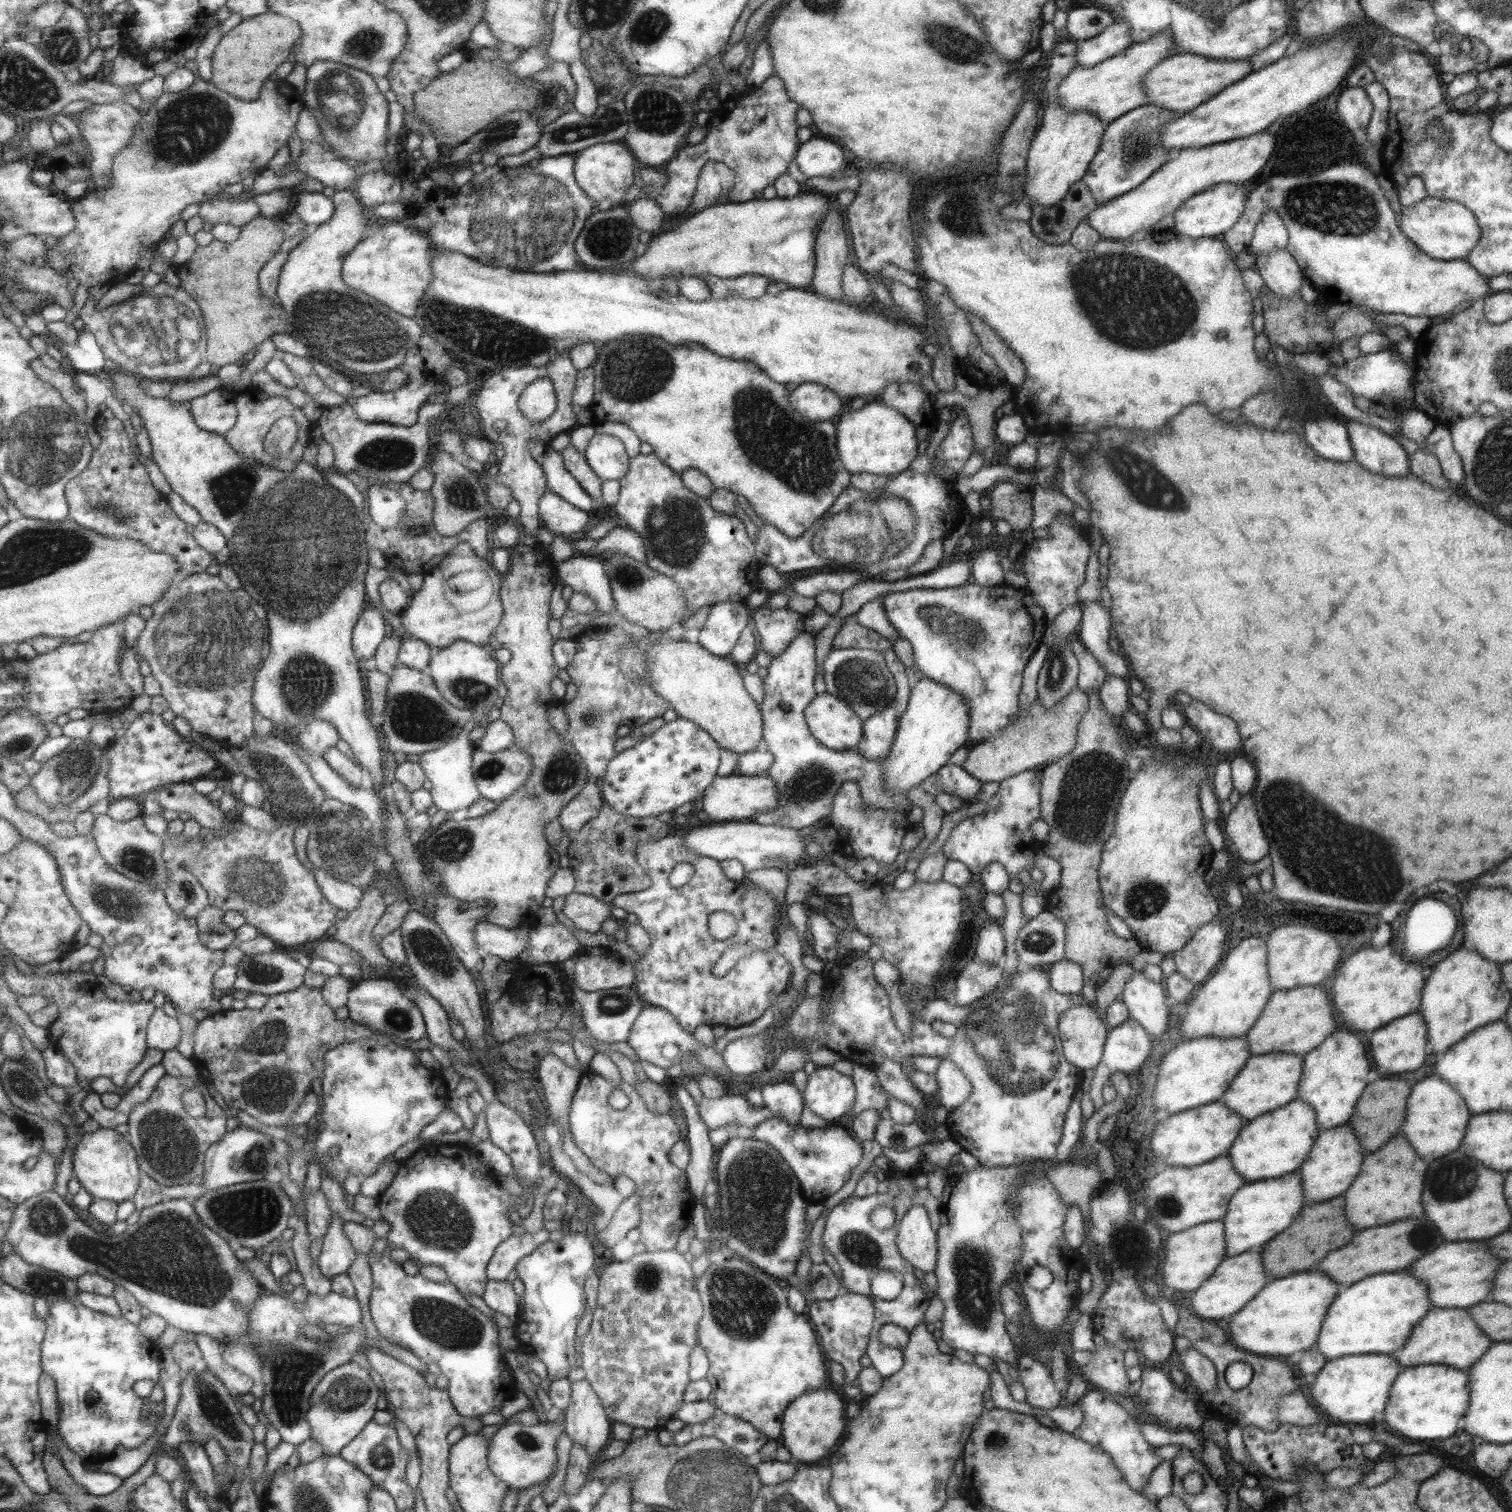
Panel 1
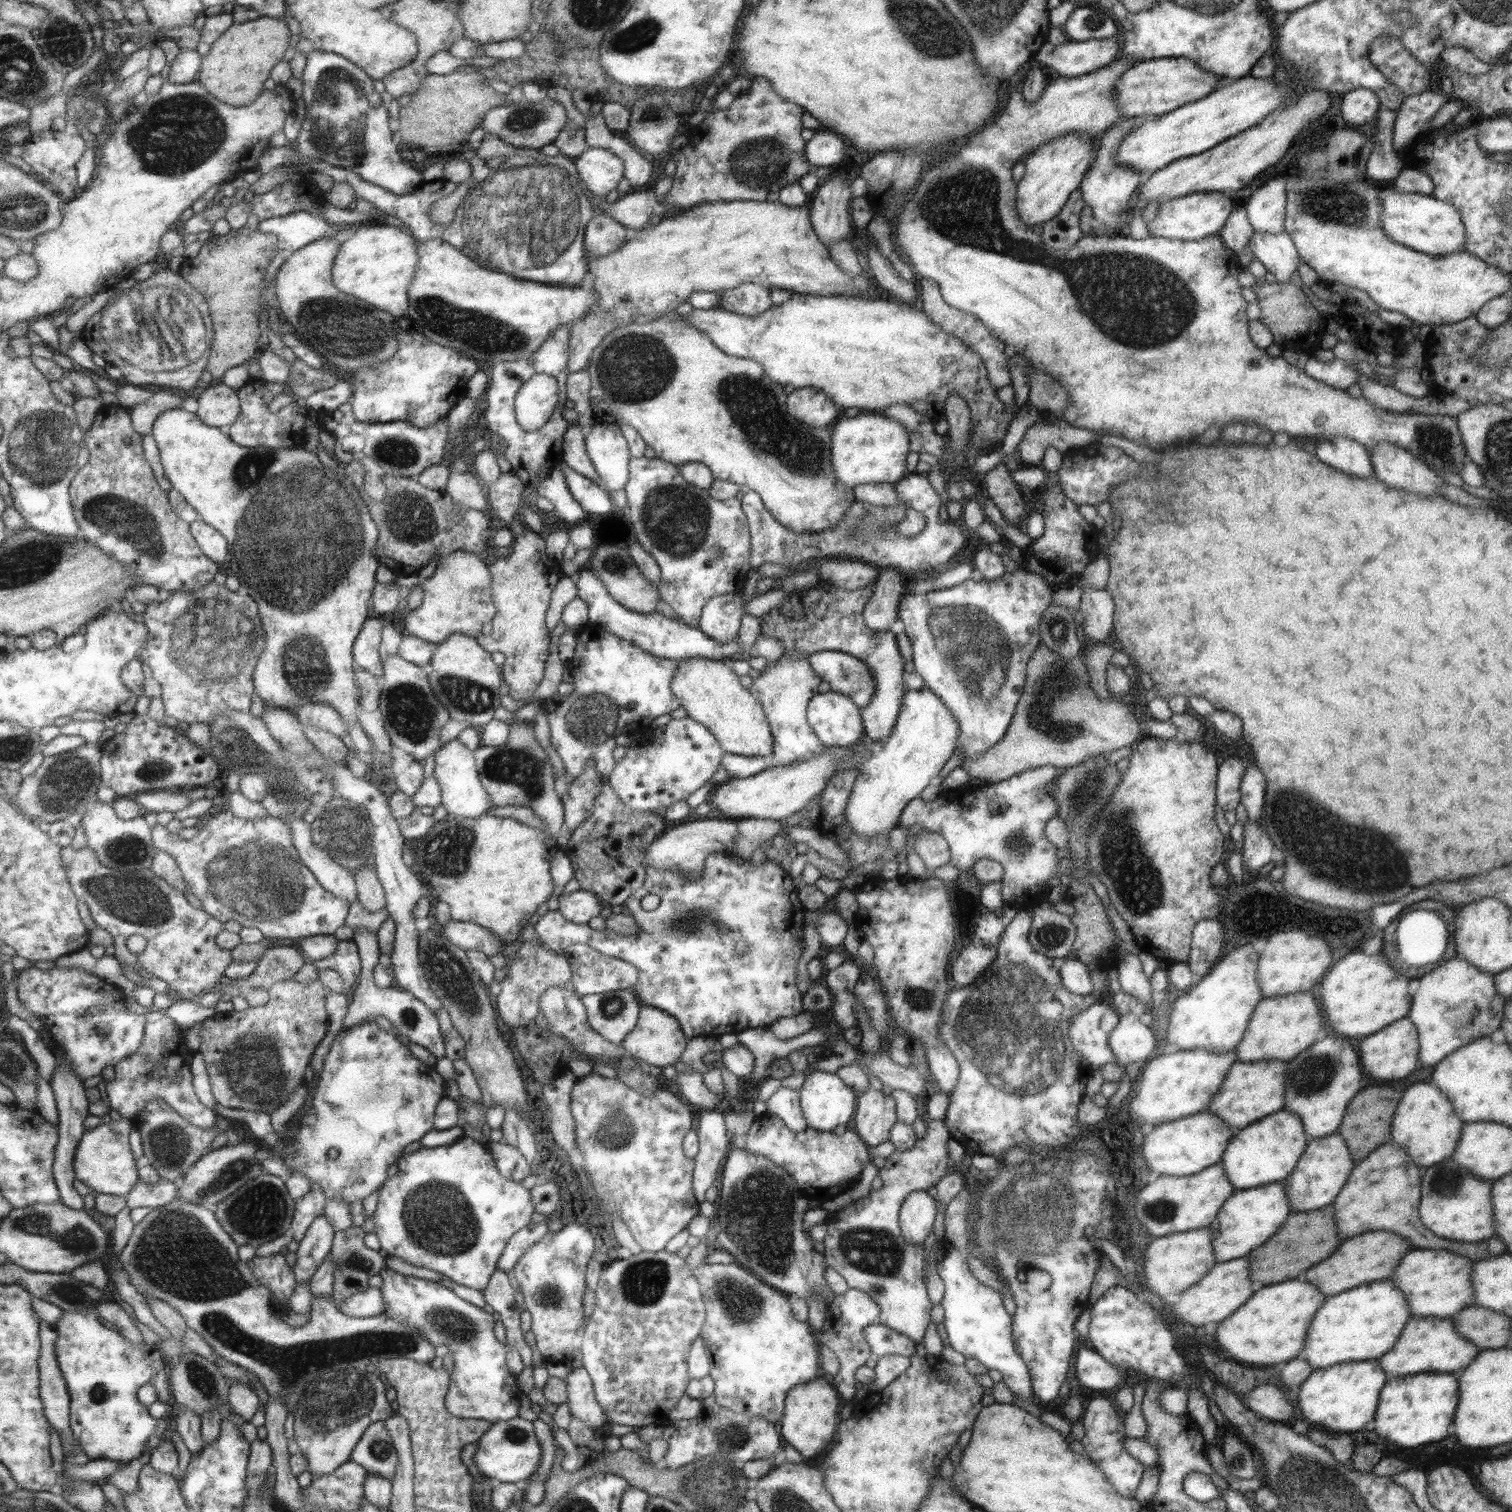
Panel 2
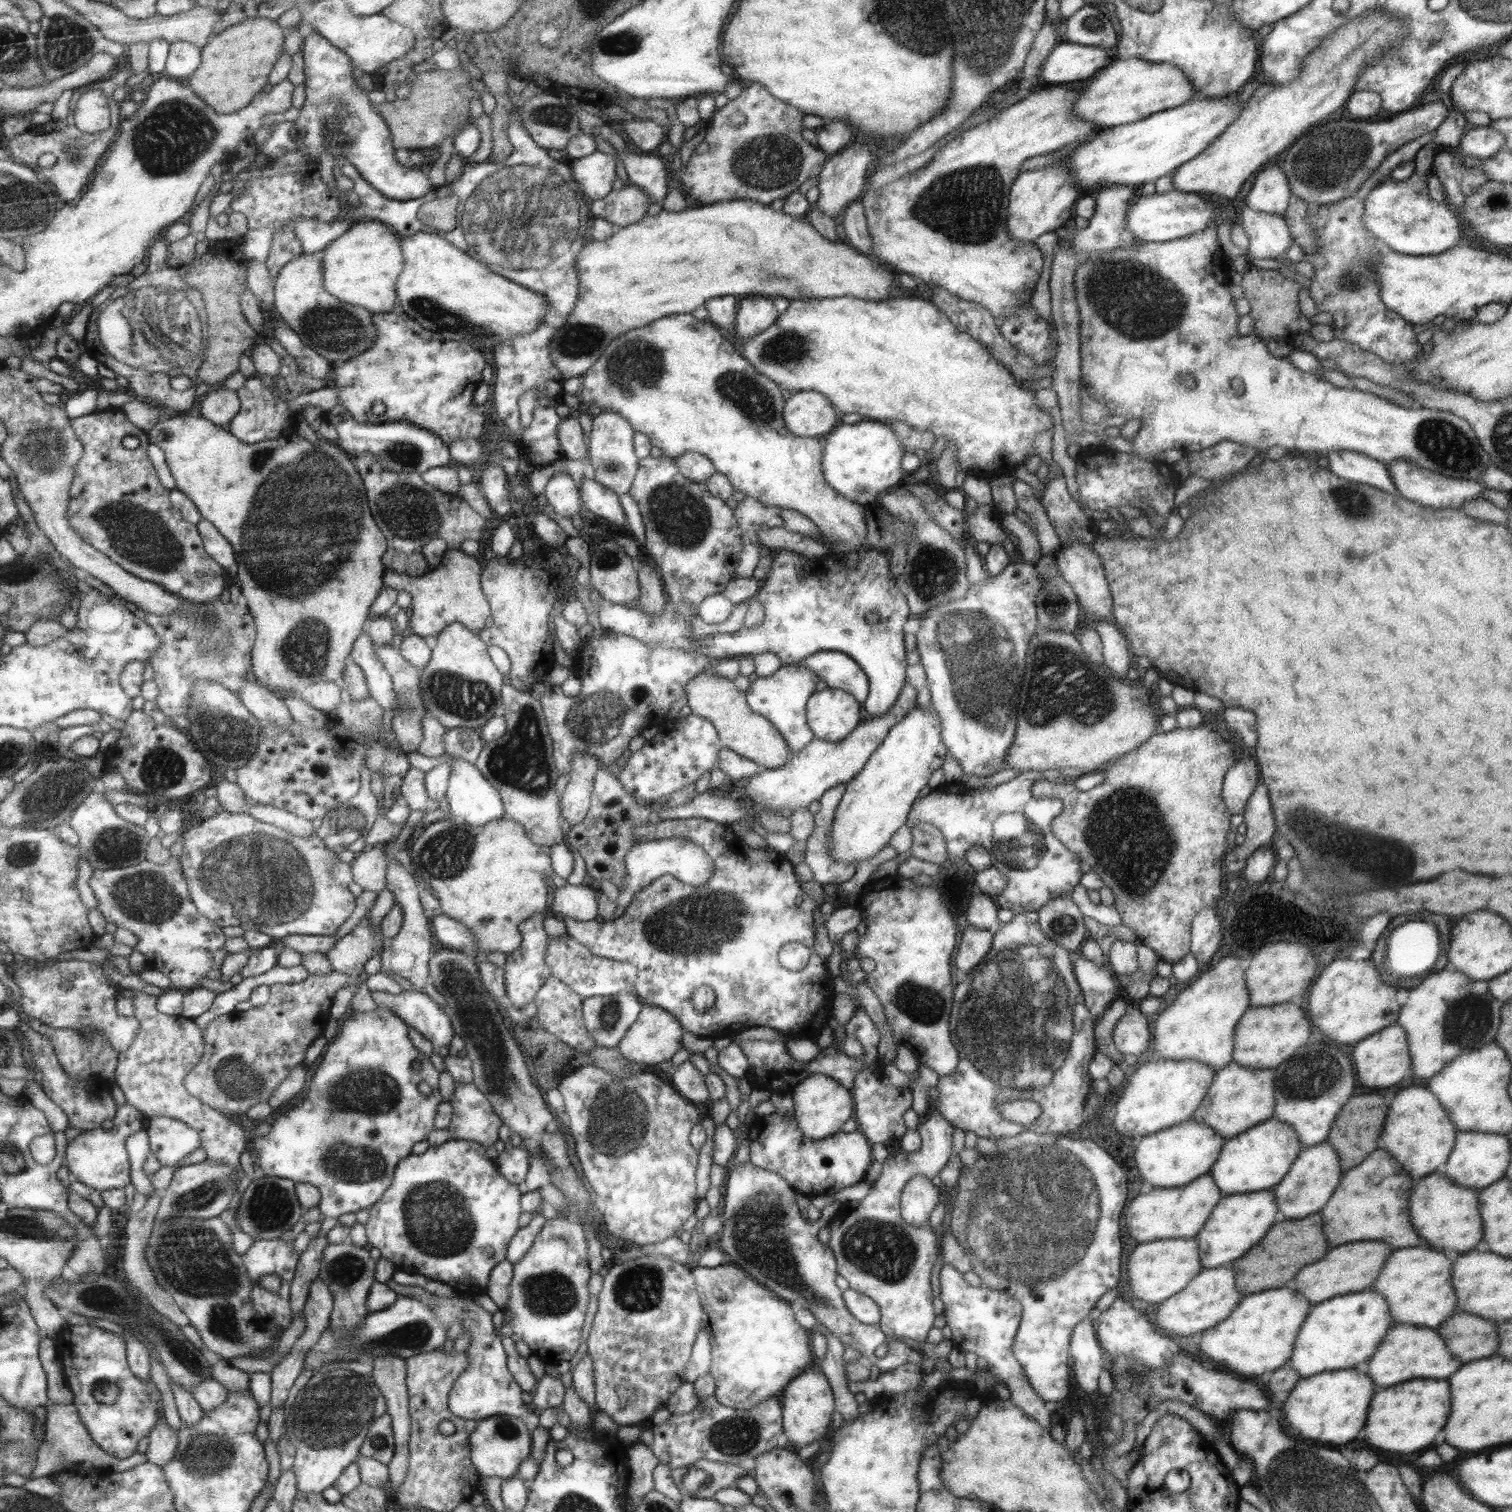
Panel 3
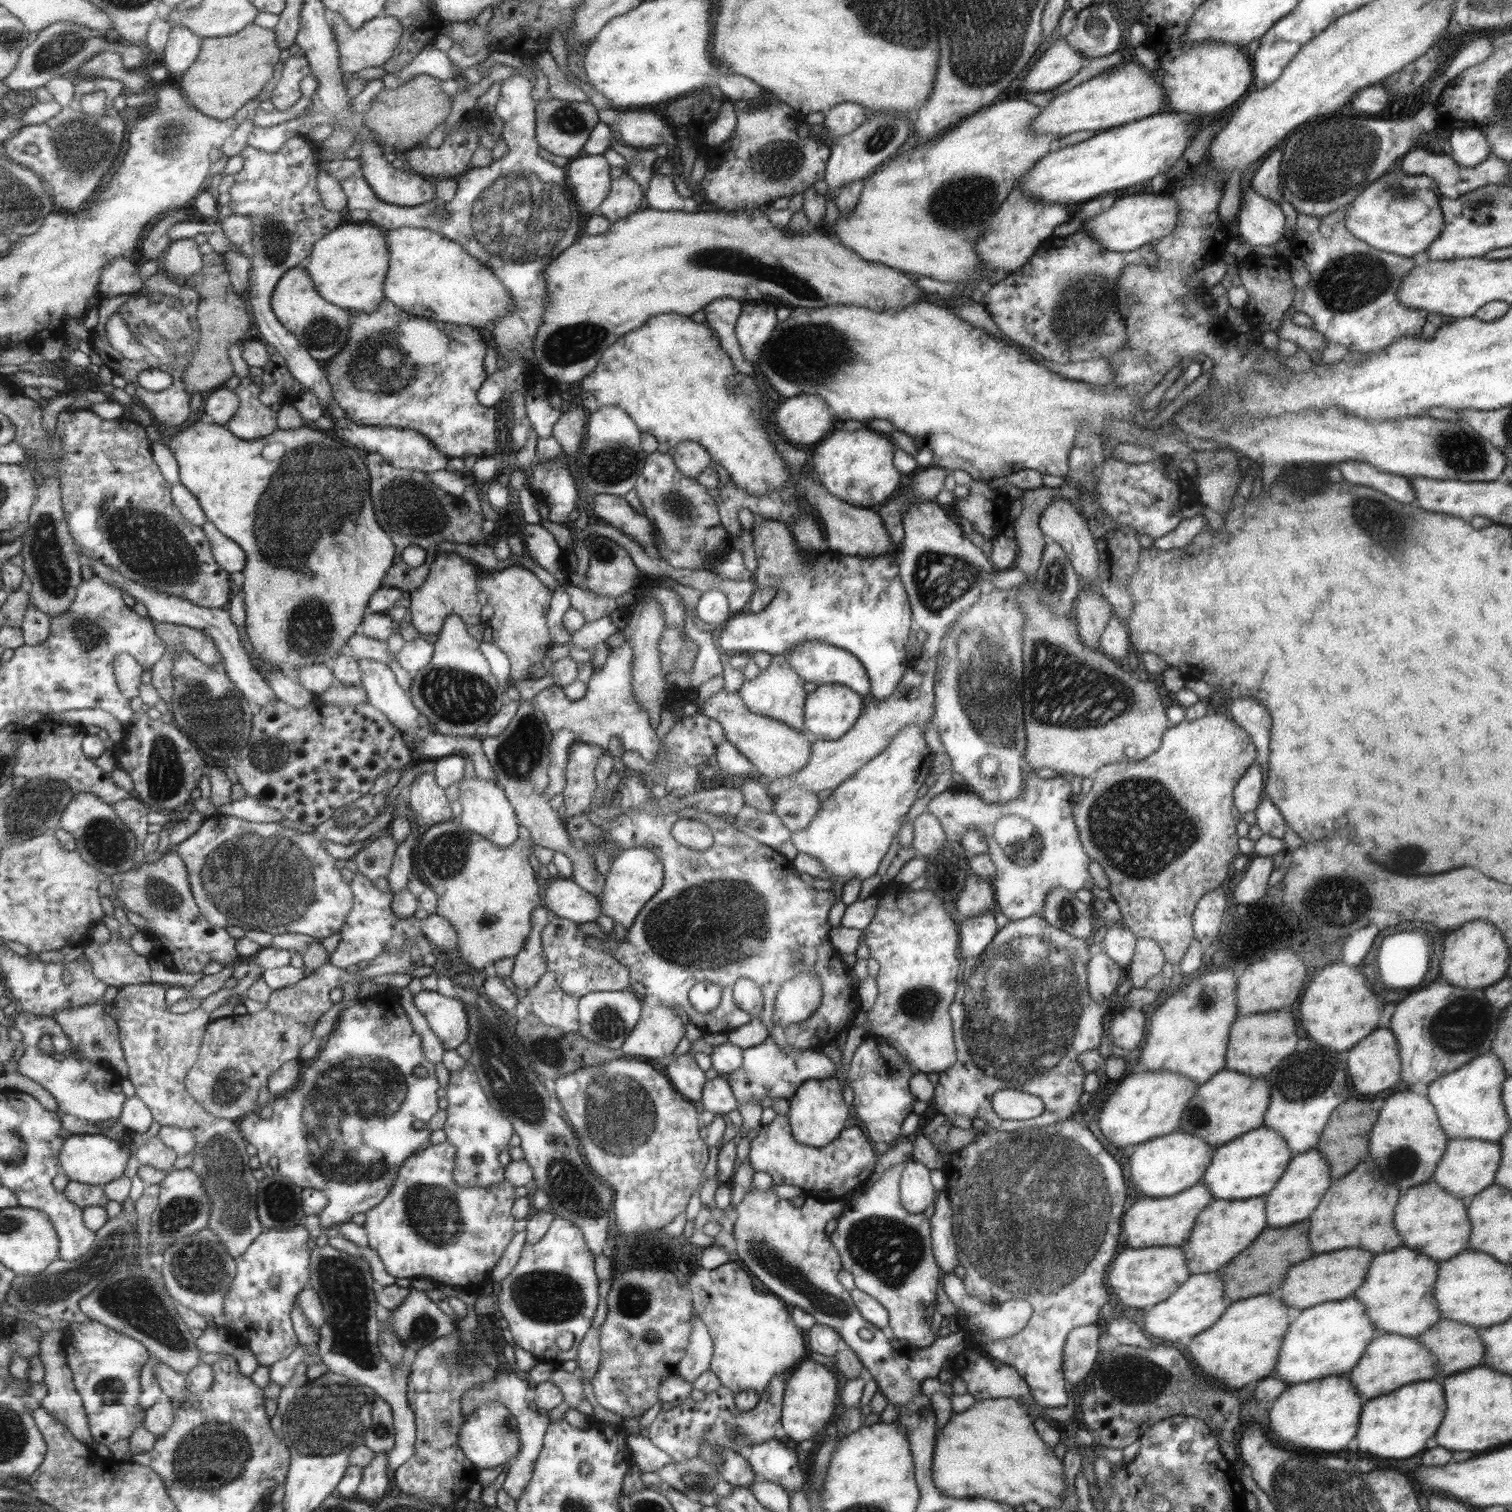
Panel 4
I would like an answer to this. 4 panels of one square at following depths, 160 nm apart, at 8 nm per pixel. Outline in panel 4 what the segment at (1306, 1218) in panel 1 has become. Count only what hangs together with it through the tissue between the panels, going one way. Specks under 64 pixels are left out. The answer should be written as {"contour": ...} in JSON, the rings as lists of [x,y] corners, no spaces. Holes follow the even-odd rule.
{"contour":[[[1307,1220],[1293,1224],[1293,1226],[1285,1226],[1285,1228],[1266,1226],[1245,1250],[1236,1254],[1217,1272],[1224,1284],[1224,1297],[1233,1298],[1235,1301],[1239,1298],[1267,1294],[1267,1292],[1277,1290],[1285,1278],[1285,1270],[1311,1256],[1307,1234],[1309,1234]]]}

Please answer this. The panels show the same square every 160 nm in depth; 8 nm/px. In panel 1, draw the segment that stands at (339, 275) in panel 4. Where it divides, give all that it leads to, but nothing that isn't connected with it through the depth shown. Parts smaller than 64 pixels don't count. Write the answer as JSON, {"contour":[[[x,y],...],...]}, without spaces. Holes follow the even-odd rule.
{"contour":[[[387,222],[349,253],[344,262],[343,278],[347,278],[349,286],[387,302],[387,306],[397,314],[411,318],[415,316],[425,288],[431,284],[431,256],[434,251],[424,231],[408,228],[402,222]]]}

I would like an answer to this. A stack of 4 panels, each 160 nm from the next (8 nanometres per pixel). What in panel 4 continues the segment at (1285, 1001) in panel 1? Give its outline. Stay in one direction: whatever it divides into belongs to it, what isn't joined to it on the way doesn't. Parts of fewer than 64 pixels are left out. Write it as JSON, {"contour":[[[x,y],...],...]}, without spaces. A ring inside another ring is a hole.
{"contour":[[[1271,1010],[1271,1012],[1261,1012],[1261,1014],[1237,1016],[1228,1034],[1224,1069],[1237,1070],[1247,1076],[1261,1077],[1273,1069],[1277,1062],[1284,1060],[1285,1056],[1293,1054],[1297,1038],[1299,1036],[1297,1036],[1295,1020],[1291,1012]]]}

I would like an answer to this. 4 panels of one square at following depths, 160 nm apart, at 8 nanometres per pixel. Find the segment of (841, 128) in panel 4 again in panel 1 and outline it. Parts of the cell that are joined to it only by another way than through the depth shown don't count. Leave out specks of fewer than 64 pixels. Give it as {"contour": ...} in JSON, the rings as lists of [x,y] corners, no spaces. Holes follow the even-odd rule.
{"contour":[[[816,134],[809,140],[806,140],[800,144],[794,162],[797,164],[798,169],[804,174],[805,177],[829,177],[832,172],[837,170],[841,171],[843,150],[841,149],[841,145],[835,140],[830,140],[829,138]]]}

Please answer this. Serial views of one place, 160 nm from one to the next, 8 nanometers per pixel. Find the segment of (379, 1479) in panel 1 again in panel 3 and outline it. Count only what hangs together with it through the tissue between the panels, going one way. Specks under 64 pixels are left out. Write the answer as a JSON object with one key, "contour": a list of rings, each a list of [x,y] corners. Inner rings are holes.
{"contour":[[[387,1413],[372,1423],[360,1456],[376,1458],[385,1465],[394,1456],[394,1433],[390,1426],[390,1416]]]}

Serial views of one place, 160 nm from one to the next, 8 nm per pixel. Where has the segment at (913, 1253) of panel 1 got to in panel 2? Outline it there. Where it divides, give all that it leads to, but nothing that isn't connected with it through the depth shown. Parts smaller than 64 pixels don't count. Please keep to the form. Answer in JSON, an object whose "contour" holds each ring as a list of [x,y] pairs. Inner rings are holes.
{"contour":[[[927,1190],[907,1195],[898,1212],[898,1225],[903,1240],[907,1244],[928,1245],[935,1213],[935,1200],[927,1195]]]}

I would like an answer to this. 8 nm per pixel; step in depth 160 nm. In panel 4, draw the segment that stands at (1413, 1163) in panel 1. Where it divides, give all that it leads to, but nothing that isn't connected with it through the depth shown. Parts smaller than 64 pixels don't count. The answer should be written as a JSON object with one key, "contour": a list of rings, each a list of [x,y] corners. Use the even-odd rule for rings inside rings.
{"contour":[[[1371,1158],[1361,1160],[1341,1178],[1331,1180],[1319,1206],[1309,1216],[1309,1242],[1313,1252],[1329,1252],[1339,1248],[1359,1246],[1369,1252],[1389,1252],[1401,1246],[1401,1238],[1393,1228],[1393,1208],[1399,1200],[1399,1190],[1383,1182],[1379,1168]]]}

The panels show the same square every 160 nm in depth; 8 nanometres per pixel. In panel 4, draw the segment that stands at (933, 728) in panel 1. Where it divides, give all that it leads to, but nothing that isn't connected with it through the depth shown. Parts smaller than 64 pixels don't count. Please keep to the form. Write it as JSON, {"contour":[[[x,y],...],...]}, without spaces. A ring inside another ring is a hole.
{"contour":[[[917,725],[899,727],[881,753],[876,754],[853,775],[840,782],[828,797],[820,801],[819,808],[807,828],[790,833],[789,840],[797,849],[797,854],[813,857],[831,874],[829,880],[833,881],[832,891],[835,894],[842,893],[842,884],[846,880],[850,878],[863,880],[875,874],[881,858],[891,846],[893,836],[896,836],[899,827],[906,820],[909,807],[916,799],[915,792],[923,786],[927,775],[931,772],[931,762],[935,754],[935,751],[927,747],[922,730]]]}

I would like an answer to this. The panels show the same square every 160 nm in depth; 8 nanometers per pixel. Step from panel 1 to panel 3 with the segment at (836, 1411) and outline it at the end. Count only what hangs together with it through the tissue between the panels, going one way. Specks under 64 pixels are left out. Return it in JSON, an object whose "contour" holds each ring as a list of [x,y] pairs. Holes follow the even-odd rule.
{"contour":[[[817,1365],[809,1366],[787,1383],[780,1405],[782,1408],[782,1432],[791,1446],[801,1448],[809,1446],[811,1442],[820,1443],[826,1438],[825,1432],[829,1426],[829,1418],[834,1411],[834,1396],[828,1380]]]}

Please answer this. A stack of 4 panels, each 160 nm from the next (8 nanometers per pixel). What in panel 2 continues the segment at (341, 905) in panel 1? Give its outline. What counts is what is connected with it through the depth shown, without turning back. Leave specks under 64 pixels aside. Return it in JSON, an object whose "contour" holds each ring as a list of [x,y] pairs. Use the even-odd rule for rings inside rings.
{"contour":[[[288,816],[288,818],[283,818],[283,820],[289,823],[294,830],[294,843],[297,851],[299,851],[299,857],[303,860],[303,865],[307,865],[313,871],[318,881],[327,890],[353,904],[358,899],[359,894],[356,875],[340,865],[337,858],[333,858],[329,852],[316,845],[312,837],[312,824],[305,822],[302,816]]]}

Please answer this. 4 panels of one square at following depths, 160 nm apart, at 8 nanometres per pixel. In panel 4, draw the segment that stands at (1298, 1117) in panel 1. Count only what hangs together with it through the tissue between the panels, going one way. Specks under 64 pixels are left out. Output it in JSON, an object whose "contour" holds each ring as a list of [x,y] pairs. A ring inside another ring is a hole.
{"contour":[[[1261,1125],[1221,1146],[1214,1147],[1209,1166],[1205,1169],[1201,1181],[1213,1199],[1241,1200],[1263,1197],[1279,1181],[1291,1160],[1291,1153],[1279,1133]]]}

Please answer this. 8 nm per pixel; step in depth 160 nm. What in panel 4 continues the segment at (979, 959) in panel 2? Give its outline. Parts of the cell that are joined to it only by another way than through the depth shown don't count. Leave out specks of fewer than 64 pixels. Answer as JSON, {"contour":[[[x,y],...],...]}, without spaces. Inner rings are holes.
{"contour":[[[984,912],[961,921],[958,927],[958,949],[960,955],[969,962],[975,962],[997,932],[993,912]]]}

